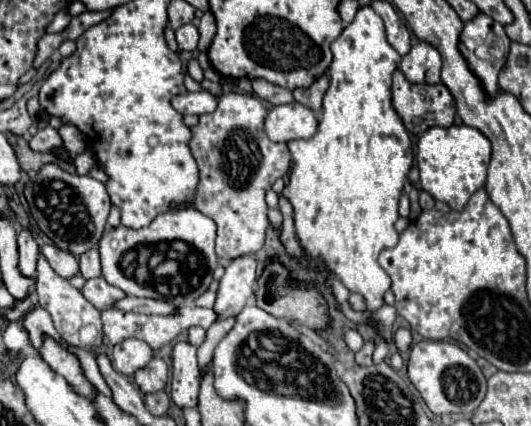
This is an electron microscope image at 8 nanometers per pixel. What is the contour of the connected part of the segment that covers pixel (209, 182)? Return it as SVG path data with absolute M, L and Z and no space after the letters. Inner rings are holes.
M229 91L219 97L217 109L201 115L197 127L191 129L193 139L189 145L199 165L195 209L217 223L217 255L221 259L231 261L263 247L269 227L265 193L291 167L289 147L267 139L263 131L265 117L267 109L259 97Z

